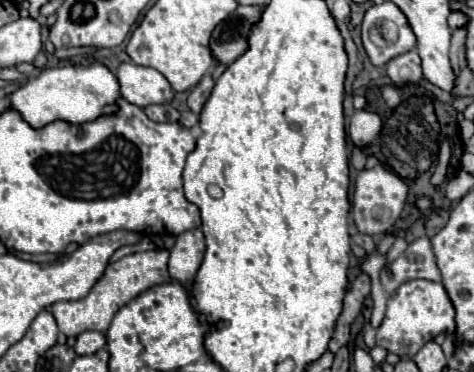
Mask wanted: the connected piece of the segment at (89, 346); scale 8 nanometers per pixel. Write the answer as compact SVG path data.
M88 330L88 332L82 332L76 338L74 350L76 350L78 356L82 356L82 354L94 354L104 346L106 346L106 334L104 332L96 332L96 330Z

